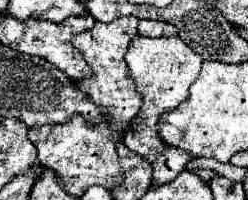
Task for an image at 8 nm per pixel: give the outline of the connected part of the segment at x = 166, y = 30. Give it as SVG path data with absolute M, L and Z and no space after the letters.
M140 21L138 33L144 37L170 37L170 35L178 35L178 29L162 21Z

